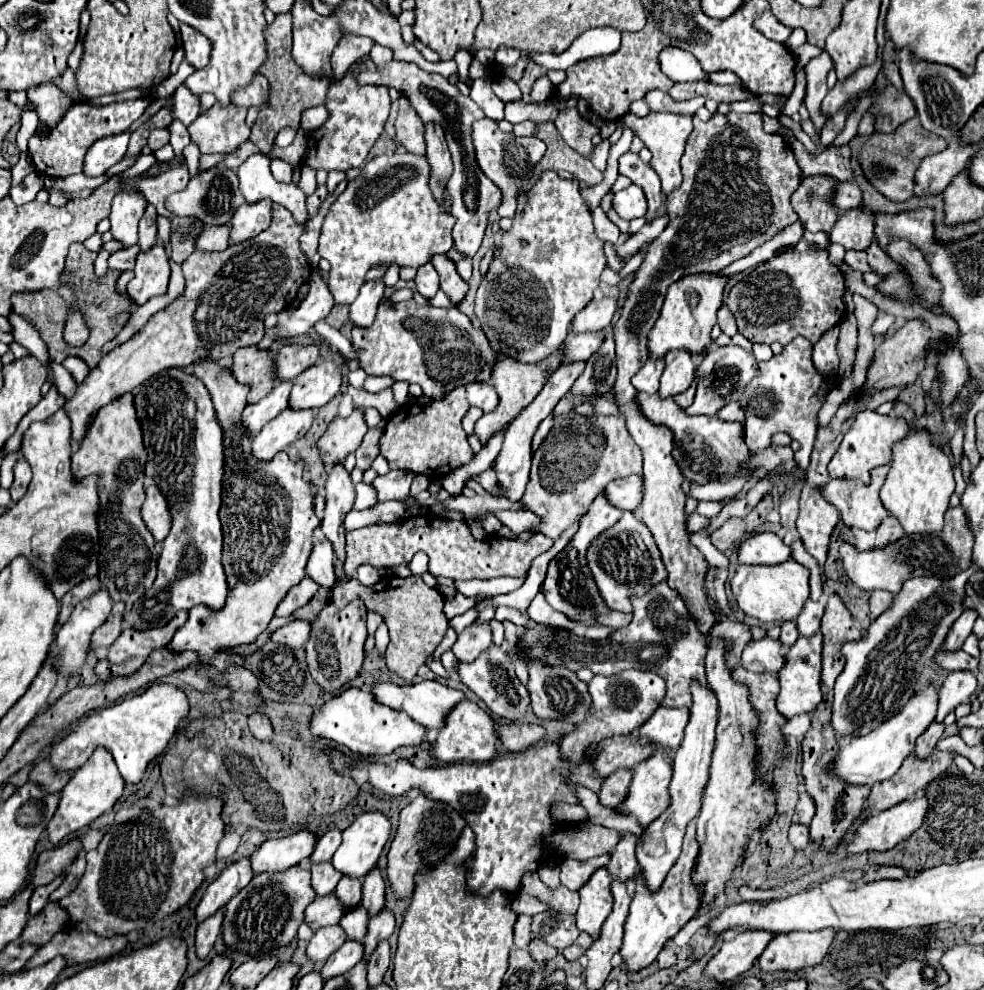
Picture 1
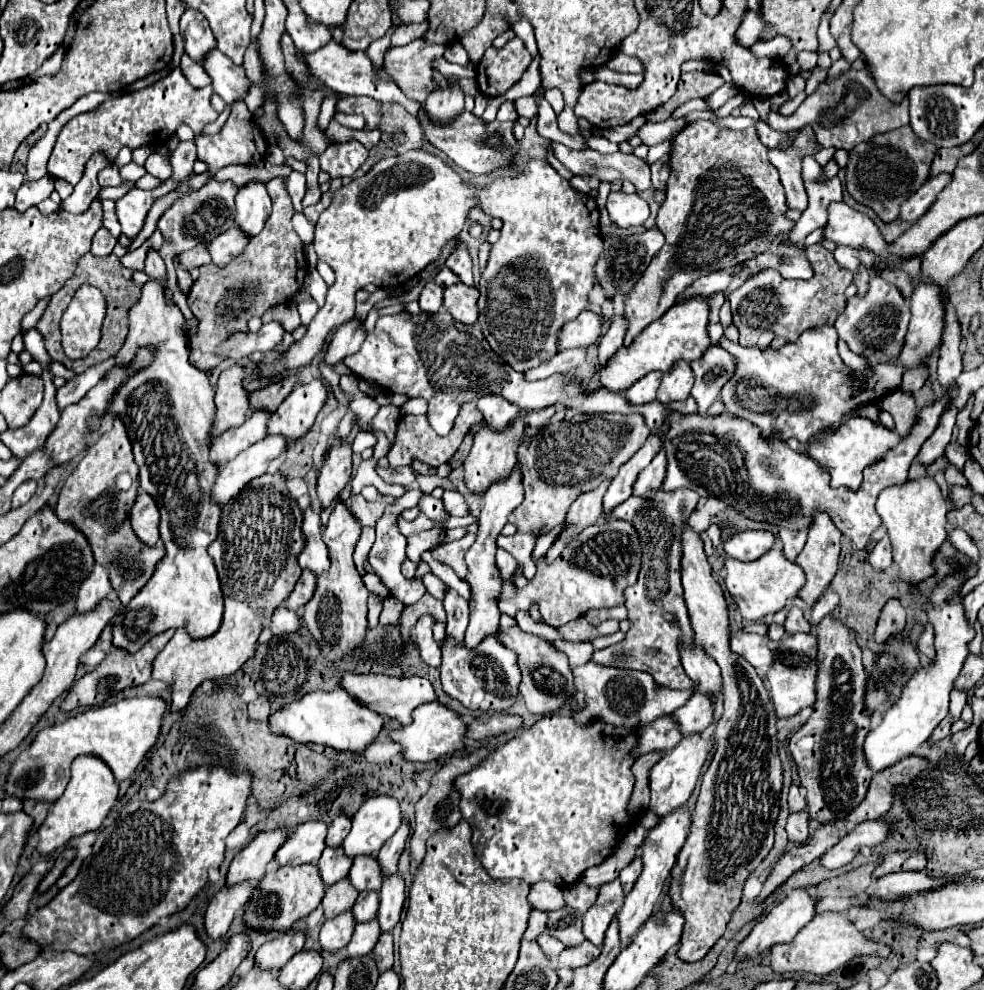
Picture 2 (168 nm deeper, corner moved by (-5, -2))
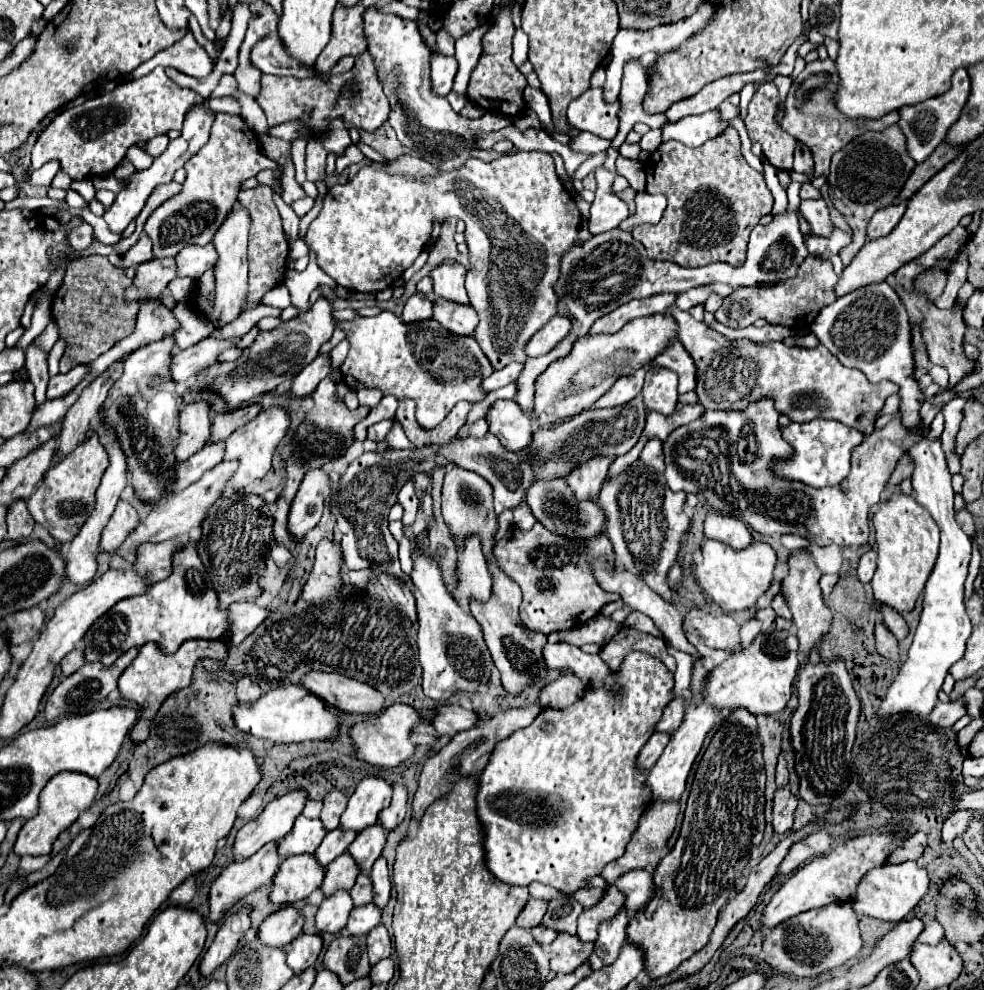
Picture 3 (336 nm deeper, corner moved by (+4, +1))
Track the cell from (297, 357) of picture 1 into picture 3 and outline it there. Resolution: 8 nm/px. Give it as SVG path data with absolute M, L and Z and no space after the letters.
M254 403L236 411L222 411L216 413L216 417L212 419L212 439L210 441L222 441L226 439L230 433L234 433L238 427L242 427L244 423L248 423L252 417L256 417L260 413L262 405Z

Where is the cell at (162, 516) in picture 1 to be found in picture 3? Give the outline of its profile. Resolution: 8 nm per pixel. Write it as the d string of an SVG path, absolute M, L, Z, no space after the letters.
M120 499L116 505L116 511L112 513L112 519L102 531L100 547L108 553L114 553L116 547L120 547L120 543L124 543L124 539L136 529L136 523L140 523L136 509L132 507L130 501Z

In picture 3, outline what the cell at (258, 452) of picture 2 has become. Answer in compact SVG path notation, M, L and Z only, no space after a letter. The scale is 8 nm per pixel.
M222 461L222 463L218 463L216 467L212 467L210 471L206 471L206 473L204 473L196 483L192 483L188 489L178 491L176 495L170 495L170 497L162 499L162 501L150 511L150 515L136 527L136 531L124 541L124 545L118 549L118 553L120 553L124 559L128 559L128 561L132 563L138 545L144 543L144 541L160 543L160 541L166 541L166 539L178 539L178 541L188 539L190 529L200 527L202 521L206 519L210 507L222 497L220 491L224 491L224 483L228 483L228 479L232 479L232 471L236 471L236 463L232 463L232 461Z

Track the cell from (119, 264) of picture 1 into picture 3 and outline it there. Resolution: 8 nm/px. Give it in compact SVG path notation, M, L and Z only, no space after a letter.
M142 235L142 237L138 239L138 243L136 243L134 247L130 247L124 255L110 255L108 259L110 259L112 265L122 267L122 269L136 267L136 265L152 259L152 241L150 241L146 235Z

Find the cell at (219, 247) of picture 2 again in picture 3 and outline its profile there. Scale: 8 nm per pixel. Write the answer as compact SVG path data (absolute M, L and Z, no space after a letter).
M212 243L200 247L200 245L188 245L176 255L178 263L178 277L192 277L198 279L204 271L212 269L216 265L216 247Z

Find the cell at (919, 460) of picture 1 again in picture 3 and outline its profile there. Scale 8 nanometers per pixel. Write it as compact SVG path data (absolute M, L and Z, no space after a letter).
M892 493L888 501L878 505L872 523L876 529L878 545L878 569L874 573L874 579L870 581L874 597L876 601L890 605L898 613L912 611L936 563L940 531L928 511L924 511L924 507L916 503L916 497L904 493Z

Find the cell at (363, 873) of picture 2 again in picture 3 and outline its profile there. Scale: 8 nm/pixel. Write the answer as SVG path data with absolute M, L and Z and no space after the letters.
M376 823L376 827L368 827L360 835L356 835L352 845L348 847L348 853L352 855L360 871L370 871L374 861L380 857L384 843L386 843L386 831L382 829L380 823Z

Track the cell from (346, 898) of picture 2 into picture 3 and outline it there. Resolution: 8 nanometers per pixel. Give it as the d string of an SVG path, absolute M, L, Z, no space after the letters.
M348 853L340 855L336 861L332 861L332 865L326 867L326 877L324 877L322 887L320 887L322 893L324 893L324 897L334 895L340 889L350 891L352 885L356 883L358 873L360 873L360 869L354 863L354 859L350 859Z

